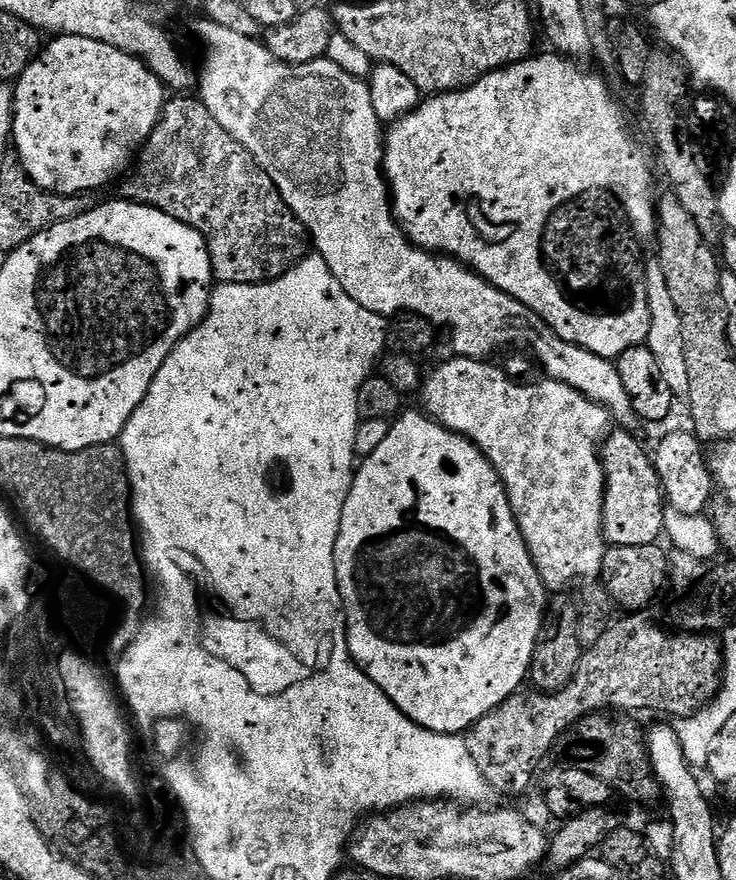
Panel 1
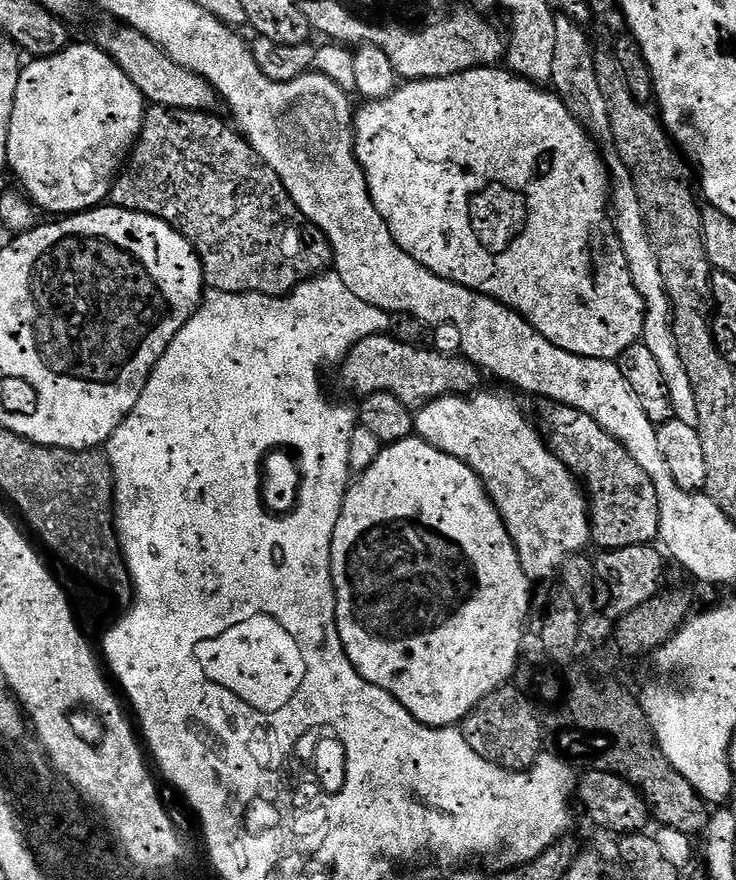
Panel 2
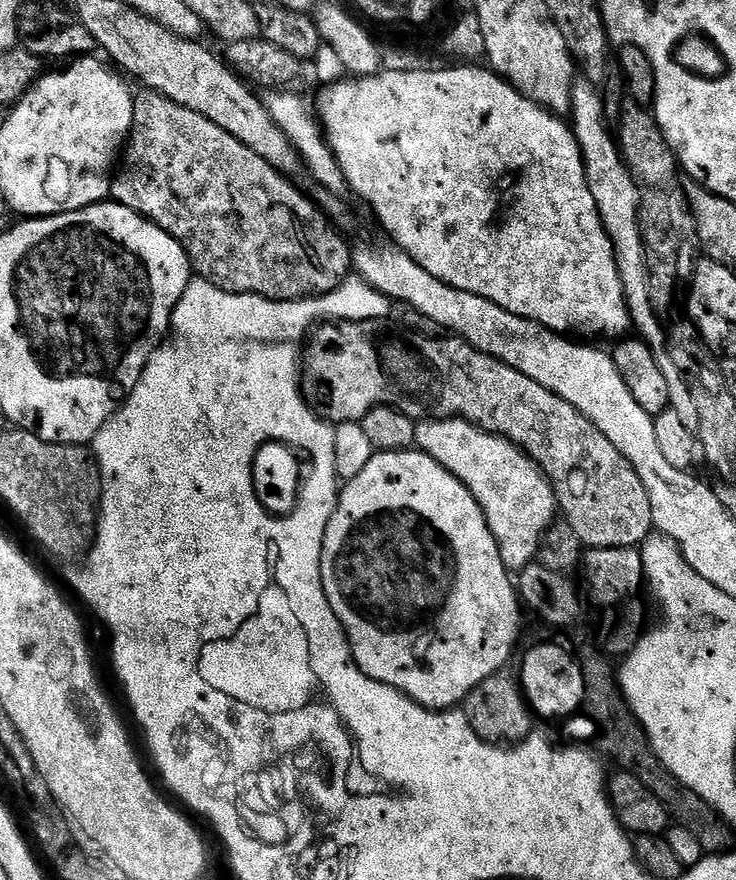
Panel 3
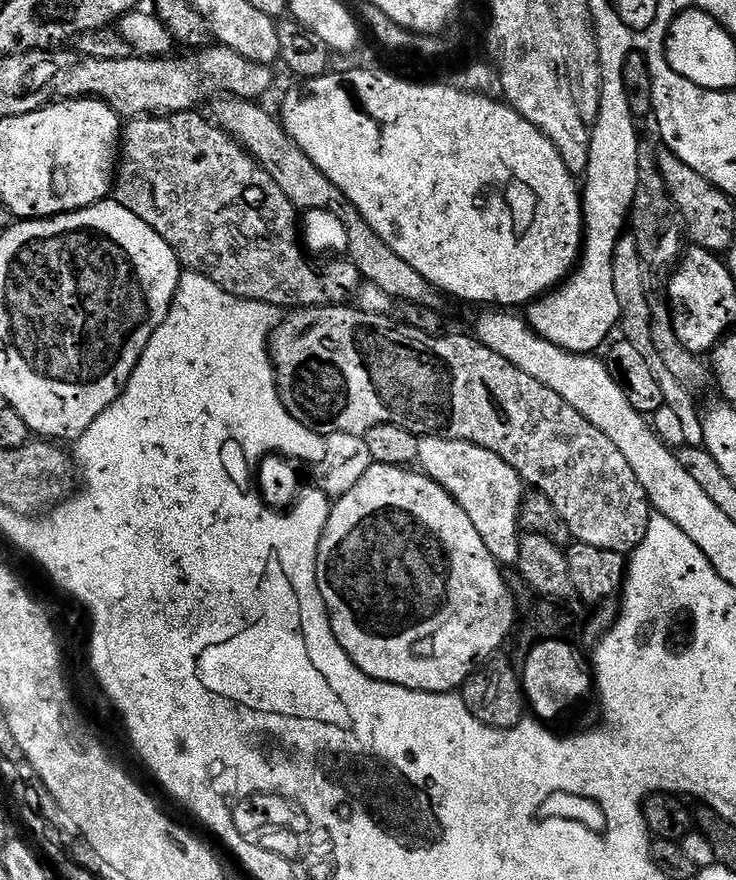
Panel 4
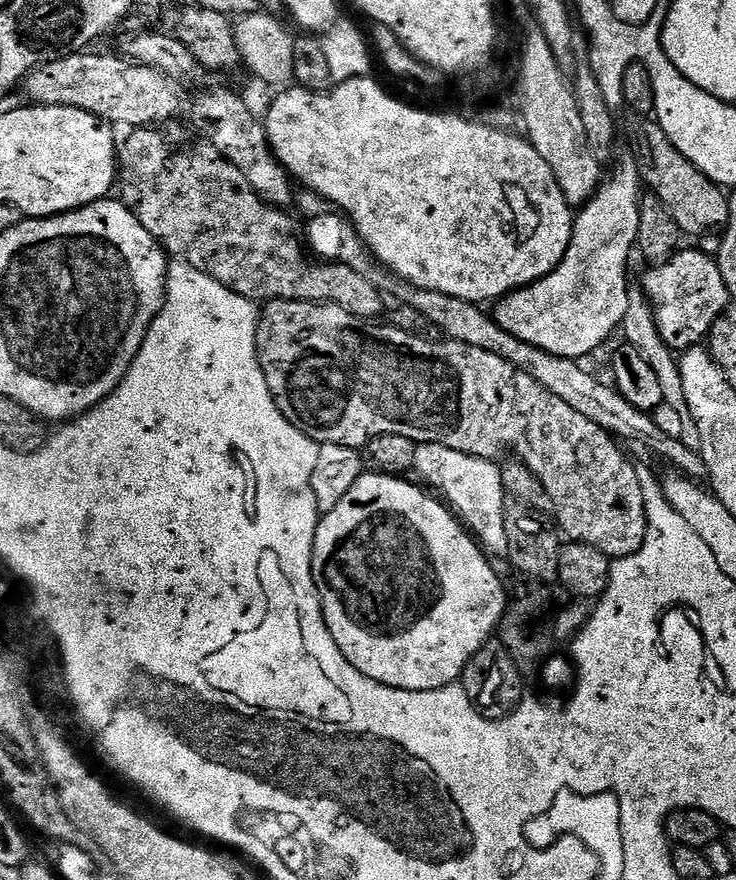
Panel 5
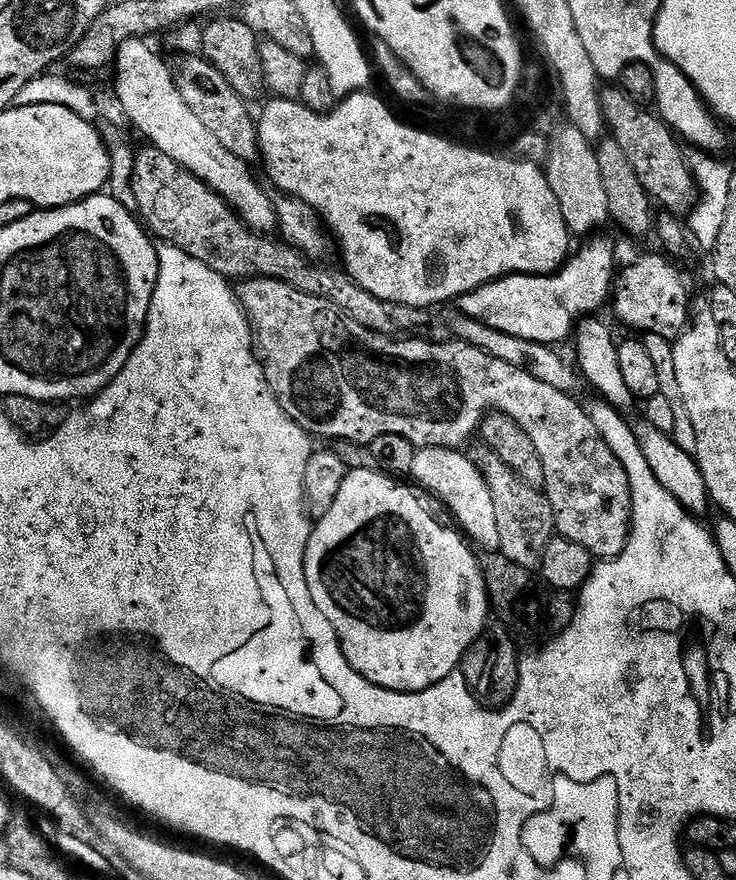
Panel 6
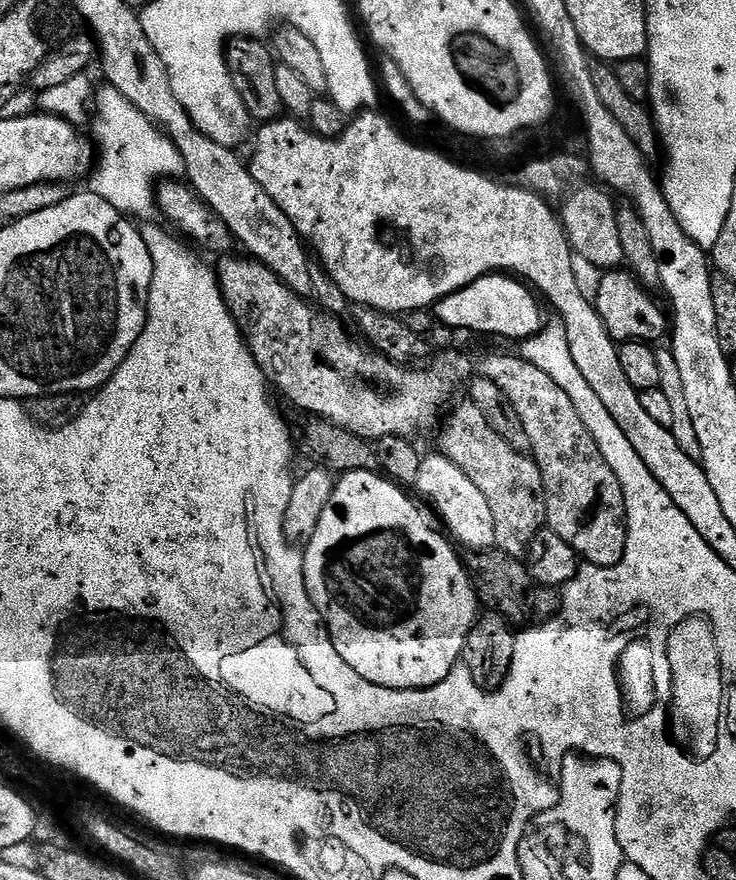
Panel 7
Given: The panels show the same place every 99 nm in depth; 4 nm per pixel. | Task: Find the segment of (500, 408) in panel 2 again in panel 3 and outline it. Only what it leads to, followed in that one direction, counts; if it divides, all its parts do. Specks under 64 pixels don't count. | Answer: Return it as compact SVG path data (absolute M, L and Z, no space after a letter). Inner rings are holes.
M463 418L421 420L416 425L416 448L438 462L474 494L498 542L502 562L519 574L539 557L544 536L558 516L556 492L543 472L517 444L485 432Z

